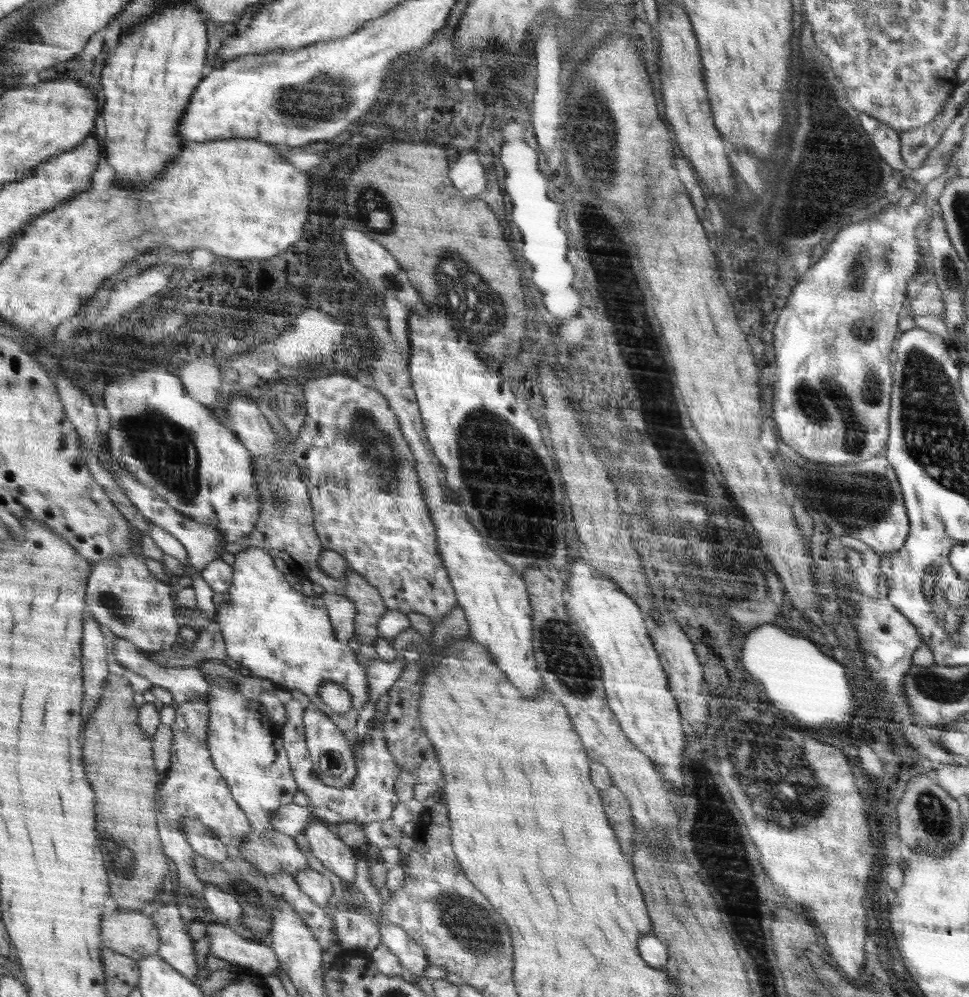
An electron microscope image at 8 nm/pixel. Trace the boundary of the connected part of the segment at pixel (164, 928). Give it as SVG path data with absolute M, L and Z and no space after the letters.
M176 902L158 908L153 920L161 934L159 954L187 978L196 981L200 972L200 966L196 962L196 938L190 936L189 927L184 924L182 912Z

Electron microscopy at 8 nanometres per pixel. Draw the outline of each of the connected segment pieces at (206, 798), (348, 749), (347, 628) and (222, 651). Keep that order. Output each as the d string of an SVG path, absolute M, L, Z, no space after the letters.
M189 700L177 708L177 717L173 725L175 739L172 745L173 763L167 779L162 781L159 790L164 800L164 809L158 811L159 827L166 855L177 864L181 890L200 890L206 892L207 884L196 873L196 850L188 840L183 824L188 819L201 820L212 832L231 846L241 849L252 828L243 807L232 792L231 784L224 778L216 766L212 751L209 749L211 732L211 706L209 701Z
M310 702L302 715L302 723L307 737L307 749L314 761L315 770L329 787L344 788L356 776L357 764L353 753L353 745L349 735L344 734L332 722L328 713L323 713L319 705Z
M326 591L321 594L321 599L328 611L336 640L348 642L353 639L354 617L356 614L354 603L343 595L327 593Z
M217 620L200 631L197 642L170 650L150 653L150 658L161 666L200 667L210 660L229 658L223 626Z

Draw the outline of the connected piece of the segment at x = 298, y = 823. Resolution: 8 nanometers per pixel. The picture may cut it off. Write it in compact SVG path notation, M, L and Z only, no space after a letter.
M290 803L281 806L269 818L273 830L291 837L300 834L309 822L319 820L311 811L310 807Z

